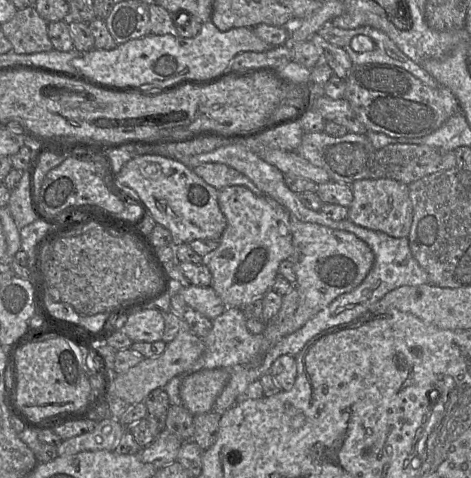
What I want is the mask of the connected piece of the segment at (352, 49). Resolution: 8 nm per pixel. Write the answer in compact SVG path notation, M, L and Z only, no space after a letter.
M327 23L317 32L325 40L327 34L341 37L345 42L344 49L350 56L354 65L361 64L389 64L396 67L400 67L414 77L419 79L421 82L432 88L437 88L440 84L420 65L409 59L396 45L395 43L382 31L377 30L370 26L362 26L355 29L342 29L335 27L332 23Z

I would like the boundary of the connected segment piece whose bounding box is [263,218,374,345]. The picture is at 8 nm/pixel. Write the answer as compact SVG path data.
M291 219L292 230L292 253L288 257L293 263L296 274L295 286L298 291L298 306L295 312L278 320L271 318L266 324L263 331L264 337L275 345L285 336L301 328L310 318L325 308L339 295L349 292L356 288L366 277L374 263L374 253L372 249L363 240L351 232L345 230L332 229L320 224L301 222L297 219Z

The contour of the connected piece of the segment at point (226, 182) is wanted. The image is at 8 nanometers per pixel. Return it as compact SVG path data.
M202 163L193 171L201 177L207 184L213 186L218 191L228 186L245 186L257 196L264 193L245 175L237 170L221 163Z

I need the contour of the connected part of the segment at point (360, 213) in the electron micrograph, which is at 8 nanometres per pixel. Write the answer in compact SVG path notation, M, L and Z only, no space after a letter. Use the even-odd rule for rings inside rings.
M362 179L350 186L353 192L353 201L348 208L350 221L395 238L408 237L413 220L413 206L408 185L393 179Z

